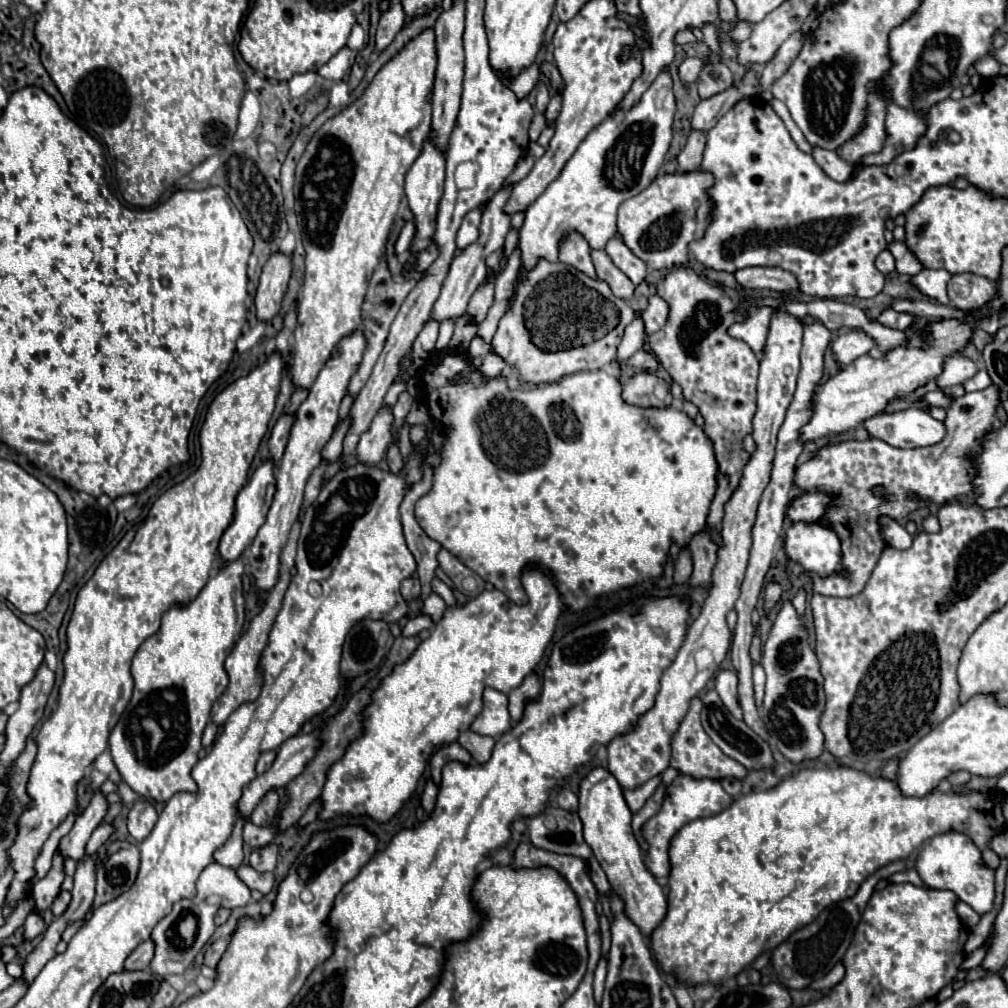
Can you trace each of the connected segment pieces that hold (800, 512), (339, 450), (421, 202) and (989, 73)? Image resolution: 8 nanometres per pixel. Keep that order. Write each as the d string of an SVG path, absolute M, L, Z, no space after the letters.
M805 493L805 495L799 495L787 507L787 517L793 523L797 523L797 521L813 523L813 521L817 521L825 513L827 503L829 503L829 497L825 493Z
M347 415L347 417L339 423L339 427L335 429L329 445L325 445L325 449L321 451L321 457L323 457L325 461L333 463L333 461L337 461L337 459L343 455L343 439L345 439L345 433L349 433L349 421L351 421L351 417Z
M427 139L425 147L421 151L421 155L417 157L417 161L413 163L413 167L407 171L405 175L405 195L407 195L407 203L409 209L415 215L415 239L411 243L409 249L409 259L403 265L403 273L407 271L415 271L415 263L417 263L417 255L421 251L425 251L429 245L433 245L433 221L437 221L437 201L441 201L441 189L443 189L443 179L445 179L445 157L439 149L433 147L433 143Z
M987 55L987 57L981 57L979 61L975 61L975 65L973 65L975 69L977 69L977 73L981 75L981 77L997 77L999 75L999 69L1001 69L1001 65L991 57L991 55Z

